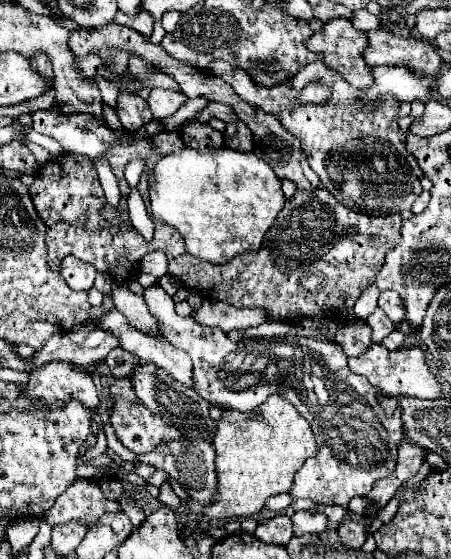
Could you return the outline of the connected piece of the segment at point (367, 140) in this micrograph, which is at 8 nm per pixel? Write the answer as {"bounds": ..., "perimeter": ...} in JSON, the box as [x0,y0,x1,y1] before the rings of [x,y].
{"bounds":[230,62,421,216],"perimeter":[[[321,62],[307,64],[301,72],[293,76],[291,83],[281,83],[273,88],[260,87],[251,82],[242,69],[235,69],[230,84],[241,98],[251,105],[261,106],[265,112],[273,114],[291,134],[301,138],[303,152],[311,164],[311,170],[319,176],[321,184],[347,208],[385,216],[403,210],[411,210],[415,198],[421,194],[421,168],[411,152],[405,150],[407,134],[397,126],[397,108],[379,108],[377,112],[353,112],[353,108],[337,108],[337,104],[296,104],[297,88],[305,80],[323,78],[333,84],[333,90],[353,90],[337,72],[325,68]]]}

